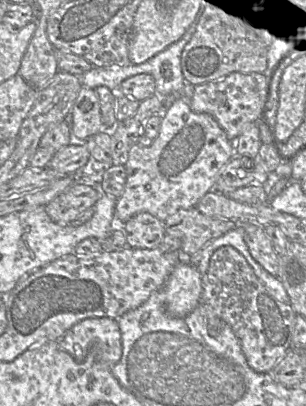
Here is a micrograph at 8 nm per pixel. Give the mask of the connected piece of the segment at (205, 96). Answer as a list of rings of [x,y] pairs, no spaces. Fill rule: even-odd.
[[[232,72],[221,79],[192,87],[192,95],[188,101],[191,109],[211,115],[234,144],[247,124],[257,123],[263,118],[269,91],[264,73]]]

